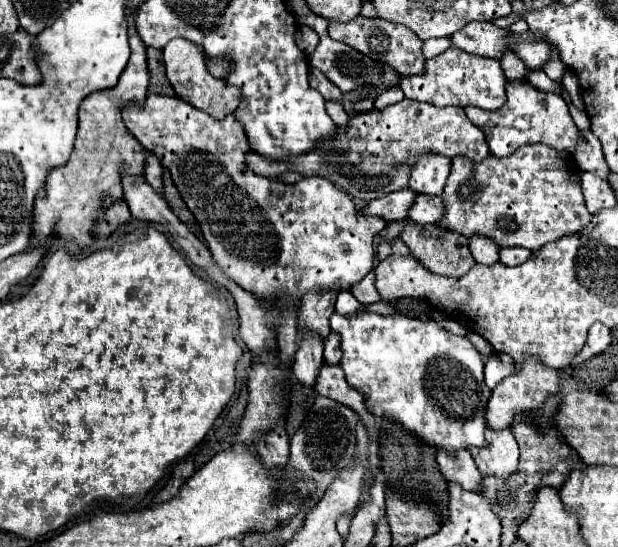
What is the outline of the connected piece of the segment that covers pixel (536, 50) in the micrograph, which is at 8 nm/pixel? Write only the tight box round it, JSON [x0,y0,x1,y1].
[511,42,551,70]

